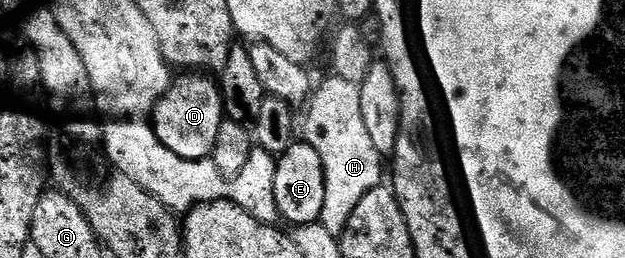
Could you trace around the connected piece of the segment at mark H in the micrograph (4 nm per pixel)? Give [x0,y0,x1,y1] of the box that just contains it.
[302,74,385,238]

